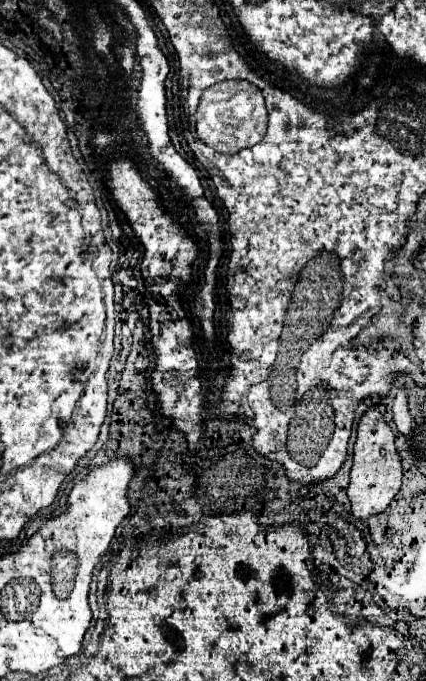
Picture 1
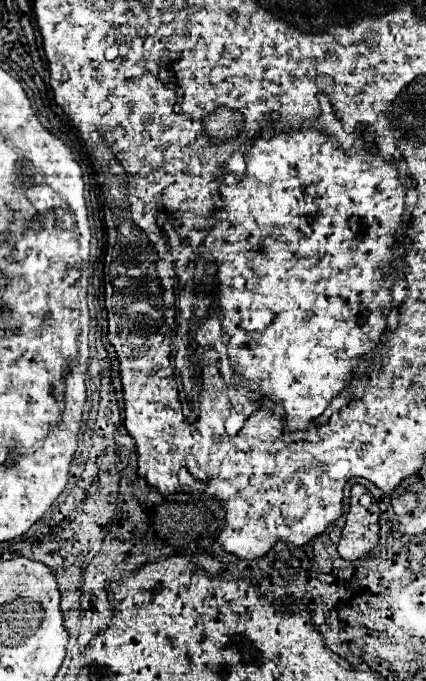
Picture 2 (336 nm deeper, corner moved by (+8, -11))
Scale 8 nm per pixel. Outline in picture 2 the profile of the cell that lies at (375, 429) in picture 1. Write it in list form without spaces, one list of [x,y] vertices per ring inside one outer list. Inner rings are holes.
[[[364,486],[352,488],[350,510],[346,516],[346,526],[342,530],[342,538],[338,542],[338,554],[344,560],[358,560],[366,552],[370,552],[380,540],[380,508],[372,504],[372,508],[362,508],[358,498],[366,494]]]

